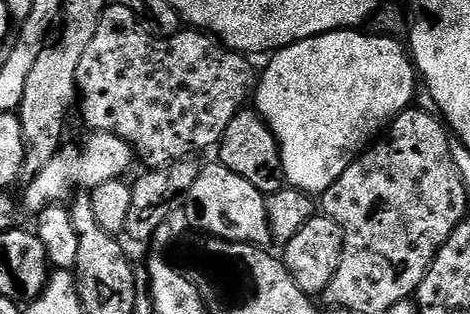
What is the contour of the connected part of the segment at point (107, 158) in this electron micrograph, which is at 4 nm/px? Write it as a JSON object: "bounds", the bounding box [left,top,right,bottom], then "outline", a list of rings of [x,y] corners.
{"bounds":[23,132,133,215],"outline":[[[92,132],[90,136],[80,149],[60,148],[52,161],[36,177],[26,182],[27,190],[23,193],[23,205],[32,215],[42,213],[48,205],[66,202],[67,193],[90,191],[101,183],[118,181],[124,176],[123,172],[130,167],[131,161],[133,162],[131,146],[120,137],[114,137],[112,133]]]}

